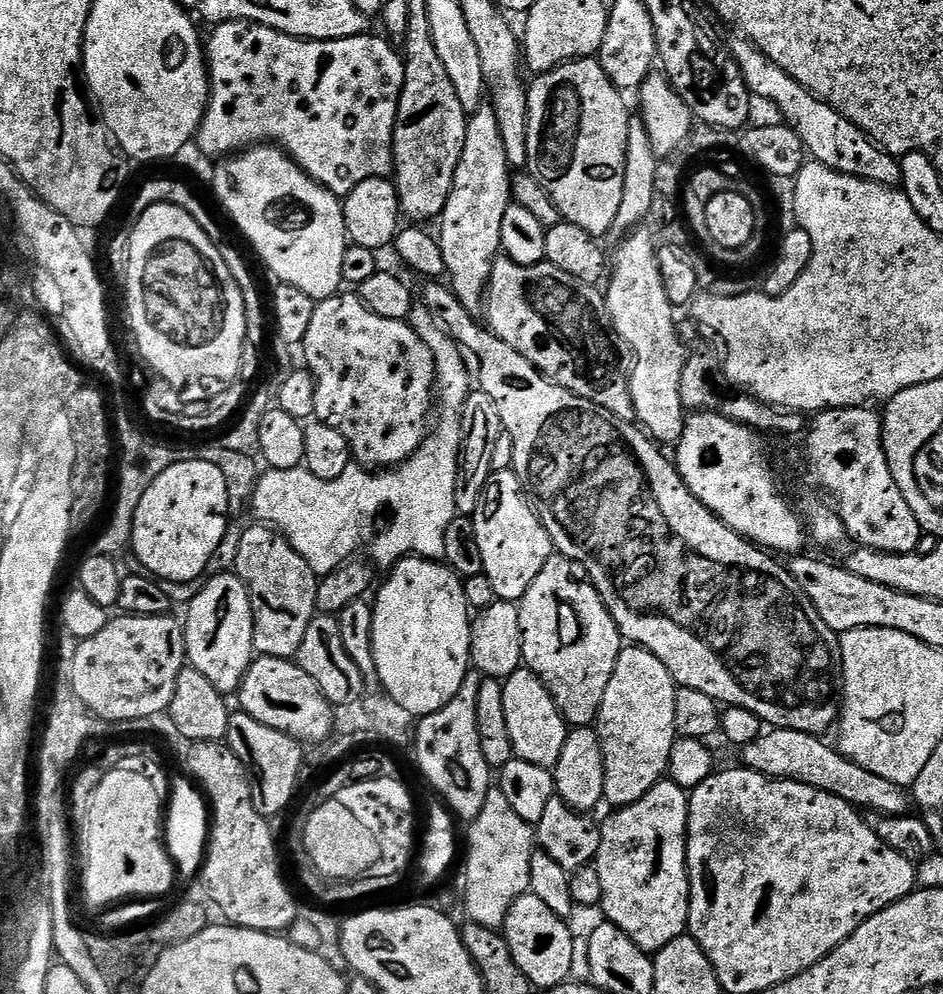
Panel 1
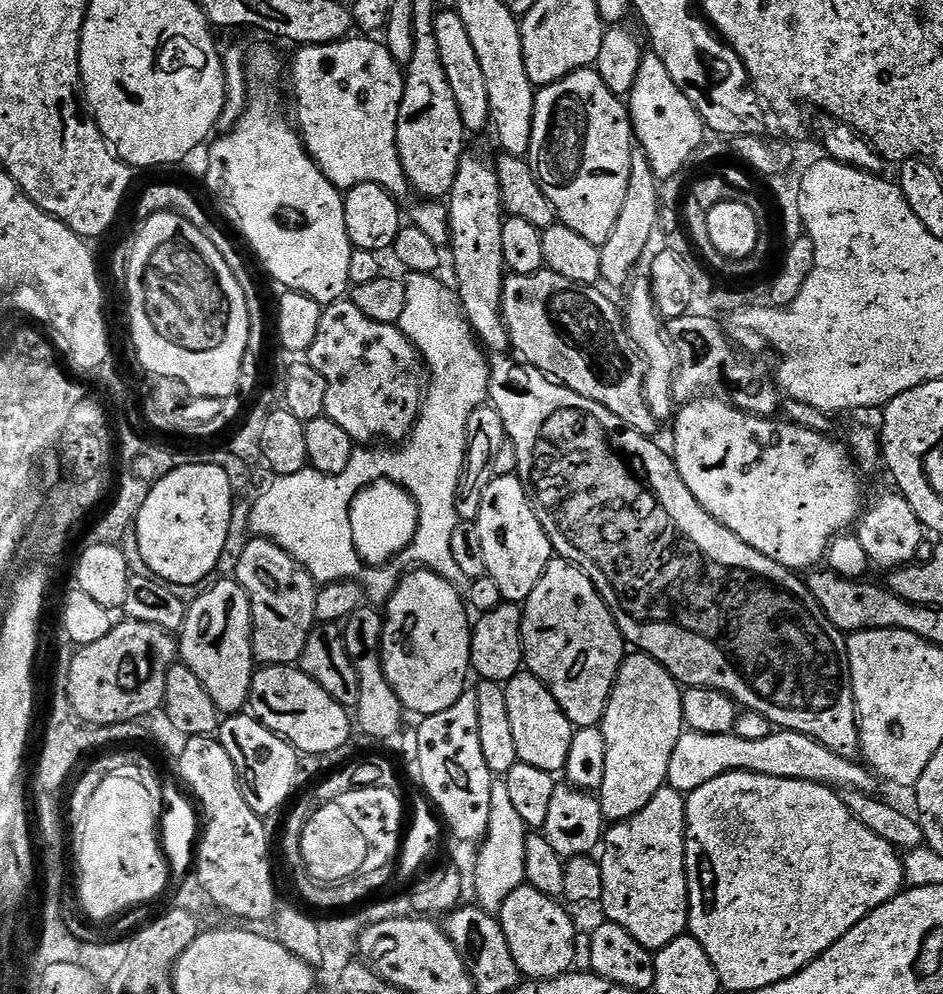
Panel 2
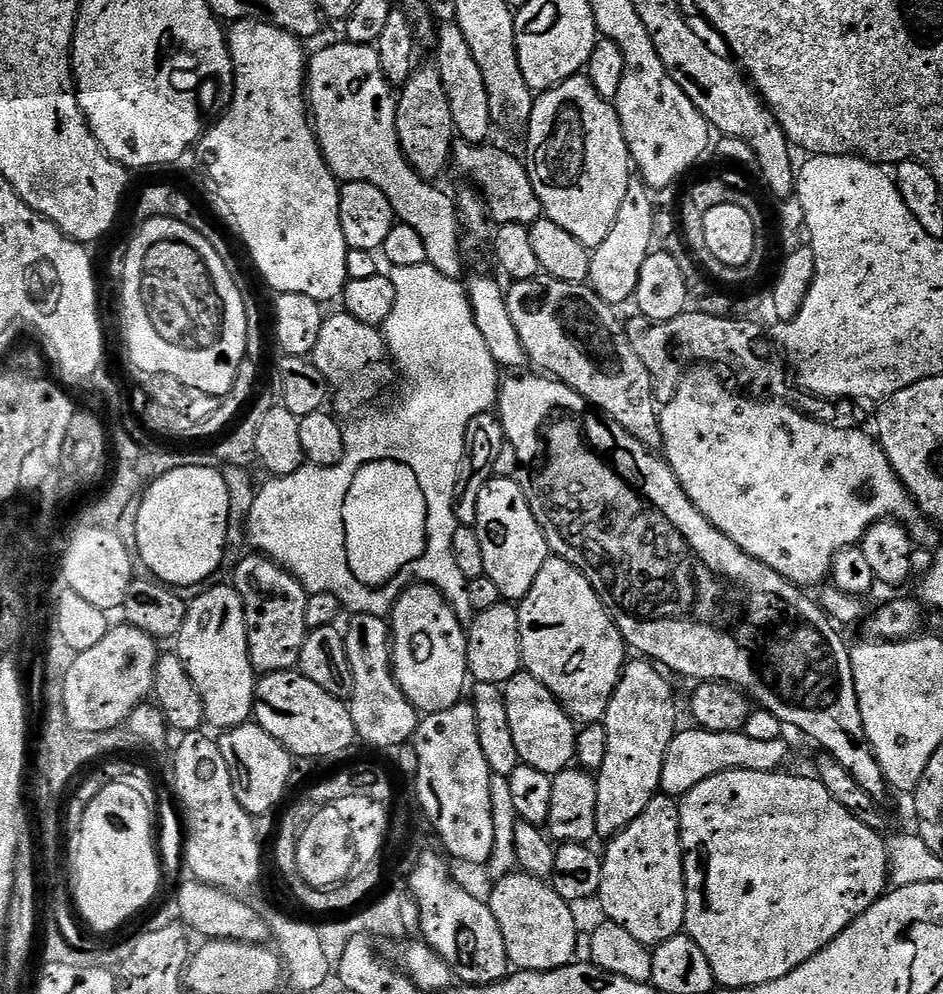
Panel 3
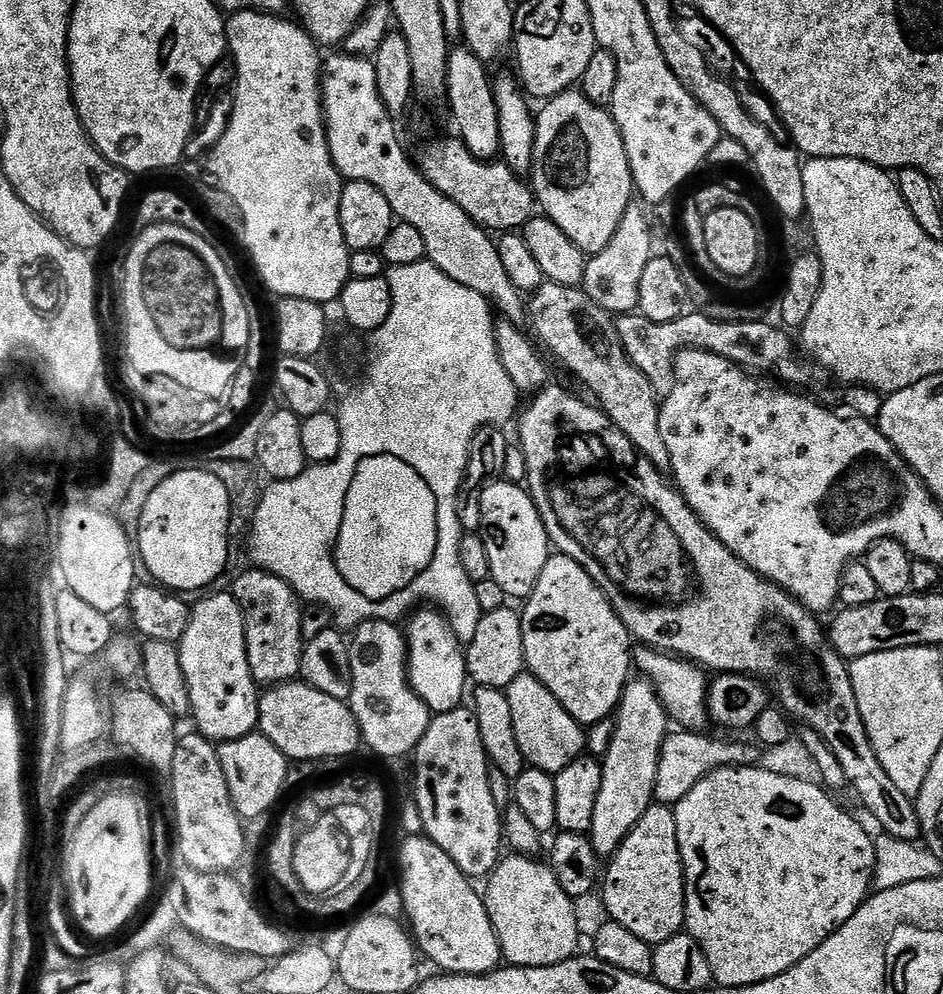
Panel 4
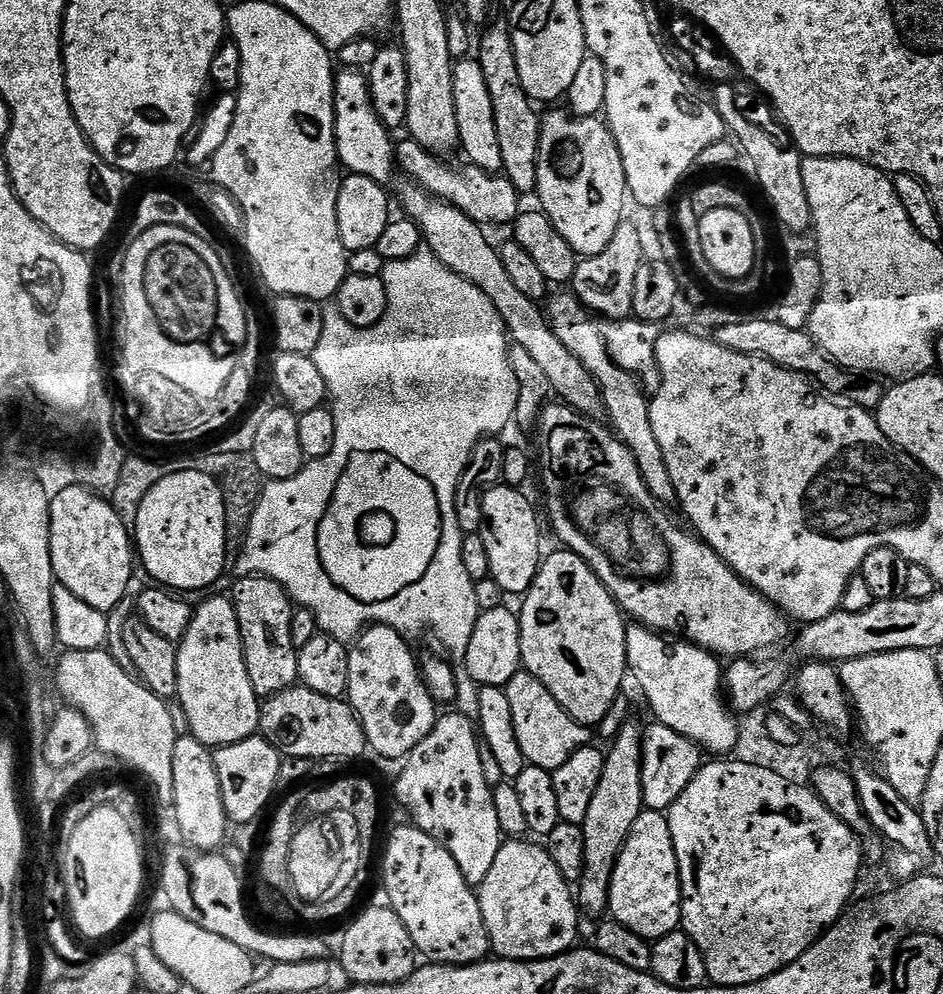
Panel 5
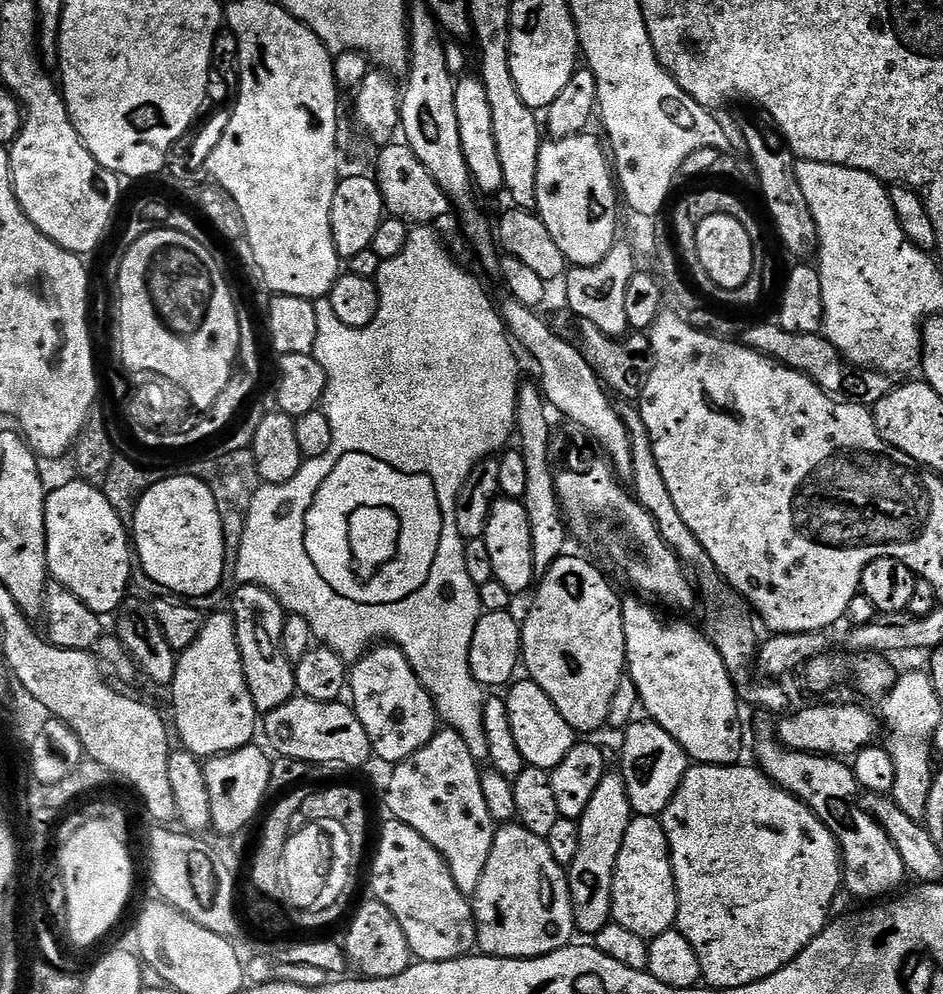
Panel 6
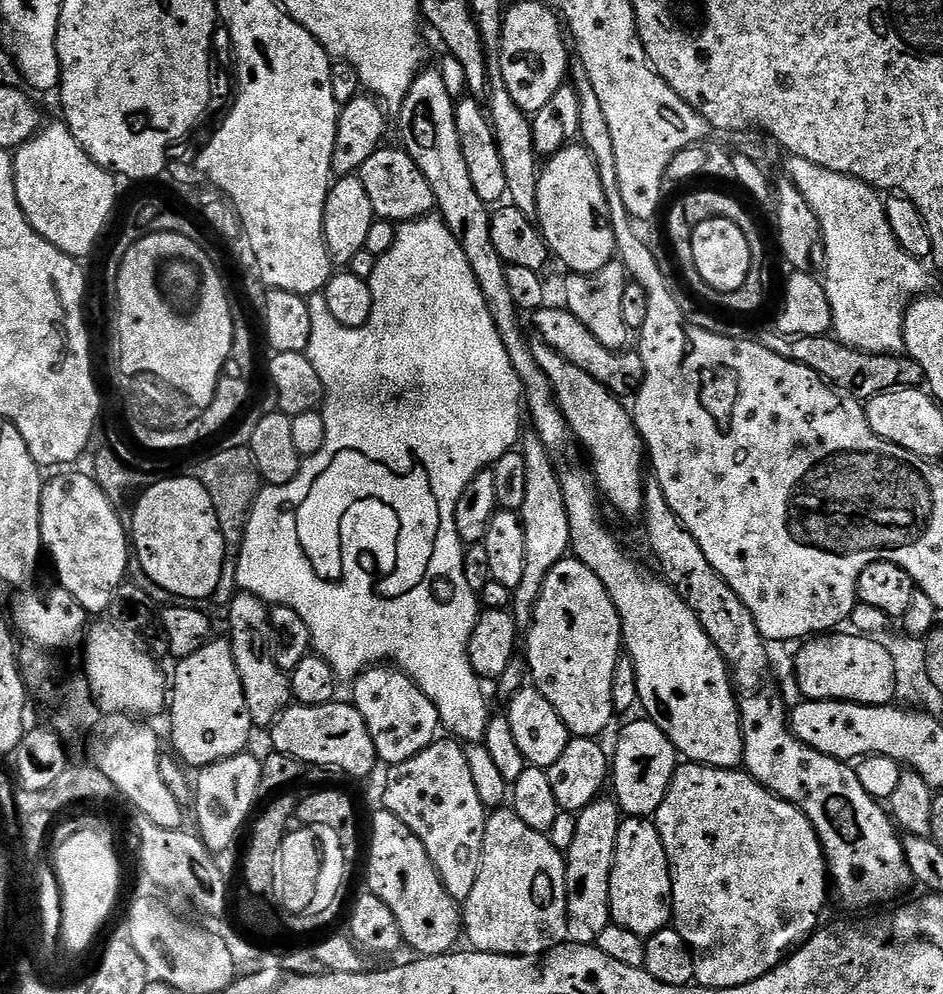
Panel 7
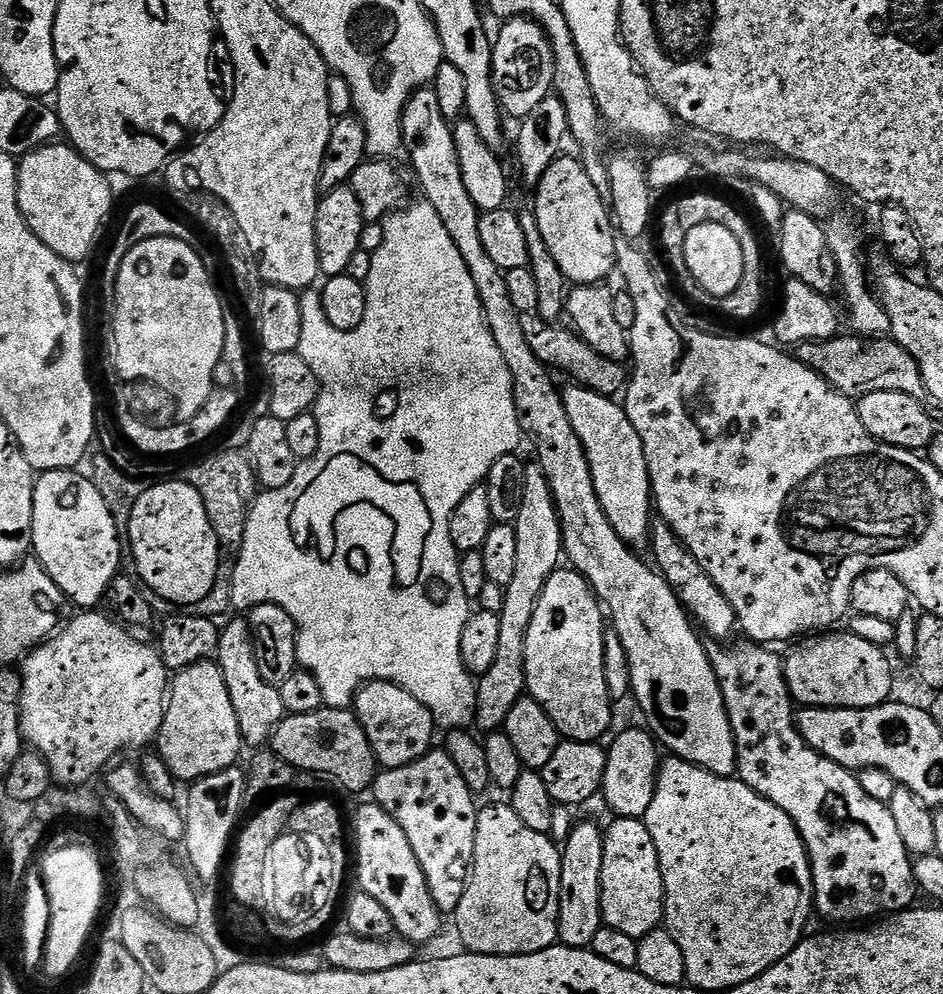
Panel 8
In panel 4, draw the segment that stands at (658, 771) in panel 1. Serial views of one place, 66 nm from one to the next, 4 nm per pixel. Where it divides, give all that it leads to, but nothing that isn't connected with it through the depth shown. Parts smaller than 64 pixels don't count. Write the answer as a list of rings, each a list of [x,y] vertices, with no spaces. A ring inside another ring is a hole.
[[[632,678],[624,685],[624,693],[614,713],[614,738],[602,757],[602,786],[598,802],[594,802],[594,816],[590,839],[600,858],[611,858],[620,843],[634,830],[638,818],[654,803],[654,791],[660,747],[669,735],[670,717],[662,706],[656,688],[646,678]]]

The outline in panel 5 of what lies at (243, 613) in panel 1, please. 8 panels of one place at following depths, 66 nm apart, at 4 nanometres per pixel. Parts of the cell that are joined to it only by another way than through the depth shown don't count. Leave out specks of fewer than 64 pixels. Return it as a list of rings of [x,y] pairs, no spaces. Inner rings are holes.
[[[216,596],[195,609],[190,630],[186,630],[183,640],[176,649],[178,658],[178,690],[176,700],[184,711],[184,720],[188,723],[187,731],[206,748],[213,750],[242,742],[257,735],[260,726],[261,697],[254,694],[250,686],[250,674],[246,674],[246,658],[242,646],[242,634],[238,626],[238,614],[231,599]]]

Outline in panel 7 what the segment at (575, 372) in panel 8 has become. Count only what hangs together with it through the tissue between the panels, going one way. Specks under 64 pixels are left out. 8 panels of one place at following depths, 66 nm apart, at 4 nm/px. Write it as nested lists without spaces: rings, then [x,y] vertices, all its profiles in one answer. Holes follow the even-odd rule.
[[[545,306],[538,311],[531,313],[530,320],[536,327],[539,343],[545,344],[550,350],[557,352],[562,358],[574,362],[578,370],[584,370],[586,374],[598,382],[607,392],[611,392],[617,398],[624,398],[624,395],[635,393],[640,387],[642,379],[642,365],[640,363],[640,354],[636,350],[612,352],[609,348],[602,346],[574,314],[570,314],[567,308],[557,306]]]

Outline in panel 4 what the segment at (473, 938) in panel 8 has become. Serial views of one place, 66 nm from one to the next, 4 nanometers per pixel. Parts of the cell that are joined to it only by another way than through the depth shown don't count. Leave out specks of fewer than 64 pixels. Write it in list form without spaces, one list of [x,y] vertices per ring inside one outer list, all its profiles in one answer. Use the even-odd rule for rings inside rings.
[[[505,855],[487,877],[488,889],[482,892],[490,922],[500,943],[500,955],[509,965],[517,968],[554,966],[563,960],[571,960],[578,952],[576,943],[580,940],[580,924],[576,921],[577,905],[566,894],[566,890],[558,886],[558,878],[554,878],[551,867],[540,862],[530,856]]]

